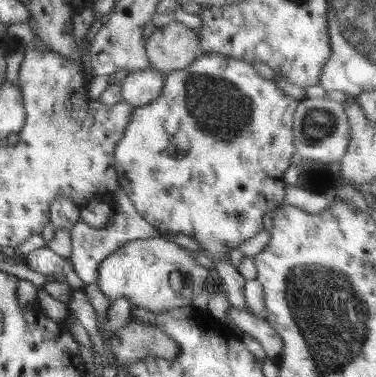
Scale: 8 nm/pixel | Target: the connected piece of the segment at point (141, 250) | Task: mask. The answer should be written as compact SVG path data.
M161 233L152 238L136 238L103 259L97 270L97 284L111 302L125 296L129 298L132 308L162 312L176 306L190 306L192 300L204 290L204 282L210 276L209 269L194 260L191 250L164 236L165 233Z

